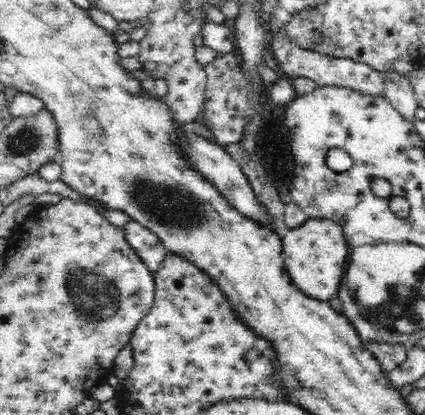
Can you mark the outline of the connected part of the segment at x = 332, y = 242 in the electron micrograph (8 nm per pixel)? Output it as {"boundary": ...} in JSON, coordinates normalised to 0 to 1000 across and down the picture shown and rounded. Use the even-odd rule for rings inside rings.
{"boundary":[[[727,525],[713,542],[682,552],[661,581],[671,648],[699,696],[748,725],[784,725],[795,716],[824,607],[800,542],[779,530]]]}

